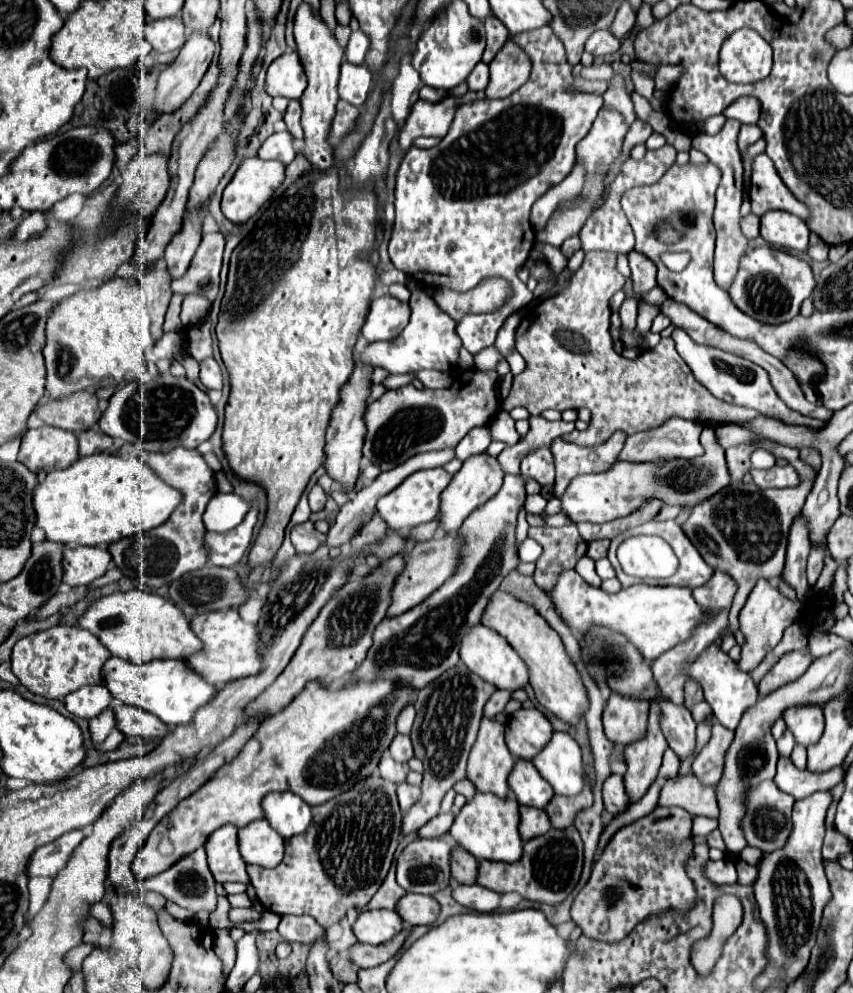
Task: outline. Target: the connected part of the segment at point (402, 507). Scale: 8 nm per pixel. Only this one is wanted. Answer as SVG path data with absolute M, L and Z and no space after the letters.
M432 468L432 470L420 470L408 476L398 488L394 488L390 494L378 500L378 514L382 520L388 524L388 530L400 532L400 530L410 530L418 524L430 522L438 514L440 506L440 492L450 484L452 476L444 468Z

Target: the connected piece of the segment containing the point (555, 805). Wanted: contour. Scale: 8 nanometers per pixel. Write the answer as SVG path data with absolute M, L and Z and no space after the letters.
M586 784L584 792L580 796L574 796L574 798L564 798L564 796L554 796L552 802L546 806L546 812L550 816L550 822L554 828L568 828L574 824L576 820L576 814L584 808L590 808L592 806L592 792Z

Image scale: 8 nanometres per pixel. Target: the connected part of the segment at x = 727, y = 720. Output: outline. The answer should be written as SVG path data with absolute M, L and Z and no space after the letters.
M714 644L708 646L700 654L700 658L696 658L696 662L688 666L688 678L694 678L700 682L700 686L704 690L704 700L710 704L714 718L728 730L734 730L738 726L744 710L758 700L758 690L756 690L756 684L752 682L750 674L742 672L738 668L738 664L728 654L724 654L720 648L716 648Z

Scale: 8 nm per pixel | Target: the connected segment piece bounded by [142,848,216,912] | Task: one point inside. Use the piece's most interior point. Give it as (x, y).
(189, 882)

